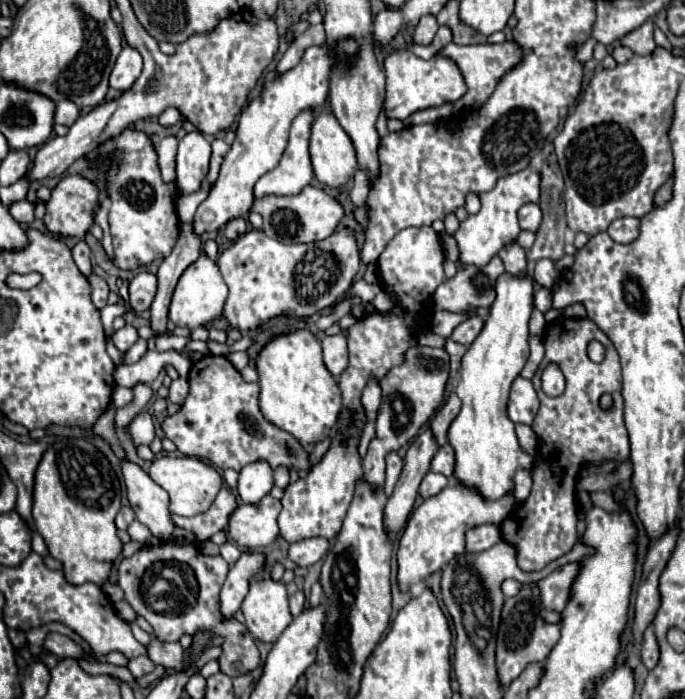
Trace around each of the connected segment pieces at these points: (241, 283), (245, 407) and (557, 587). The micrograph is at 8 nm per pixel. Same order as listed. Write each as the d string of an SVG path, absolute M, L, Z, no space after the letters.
M253 229L241 235L235 241L235 245L225 249L217 259L217 265L223 275L223 281L229 287L229 297L227 297L223 315L229 319L231 327L235 329L255 329L275 315L309 317L333 305L351 287L353 275L359 269L359 253L357 253L355 235L351 229L337 231L329 239L309 243L309 245L283 245L275 239L269 239L263 231Z
M207 355L201 361L193 363L189 373L189 385L191 385L191 391L185 403L181 405L181 409L163 421L165 435L177 445L177 449L183 455L207 461L217 471L225 471L229 467L235 471L241 471L245 465L255 461L267 461L271 469L285 467L289 471L309 471L309 465L311 465L309 451L291 433L279 429L277 425L273 425L271 421L263 417L259 409L259 385L243 381L241 373L225 357Z
M577 561L567 563L567 565L555 569L549 577L539 581L541 601L547 611L561 613L565 609L565 605L571 599L571 587L579 575L579 569L581 569L581 563L577 563Z

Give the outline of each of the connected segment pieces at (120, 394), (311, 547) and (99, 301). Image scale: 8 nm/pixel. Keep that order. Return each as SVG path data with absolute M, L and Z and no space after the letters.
M115 387L113 389L113 395L111 395L111 405L113 407L125 407L133 401L133 391L127 389L127 387Z
M303 539L301 543L293 543L289 547L289 557L299 567L311 567L327 553L327 549L327 539Z
M91 273L91 275L87 277L87 281L89 281L89 285L91 285L91 301L93 301L93 305L95 305L97 309L106 306L107 295L109 295L110 289L107 287L105 279L101 279L99 275Z

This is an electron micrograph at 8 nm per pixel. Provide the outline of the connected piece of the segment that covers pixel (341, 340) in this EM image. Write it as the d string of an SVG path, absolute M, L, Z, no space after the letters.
M343 333L323 337L323 363L333 377L339 377L347 367L347 337Z

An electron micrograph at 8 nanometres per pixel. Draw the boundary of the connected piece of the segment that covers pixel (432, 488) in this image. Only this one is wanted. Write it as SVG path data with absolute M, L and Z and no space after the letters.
M429 471L429 473L425 475L421 487L419 487L419 493L421 493L423 499L429 499L429 497L437 495L439 491L443 491L447 485L449 485L449 479L447 479L445 475L435 473L435 471Z

